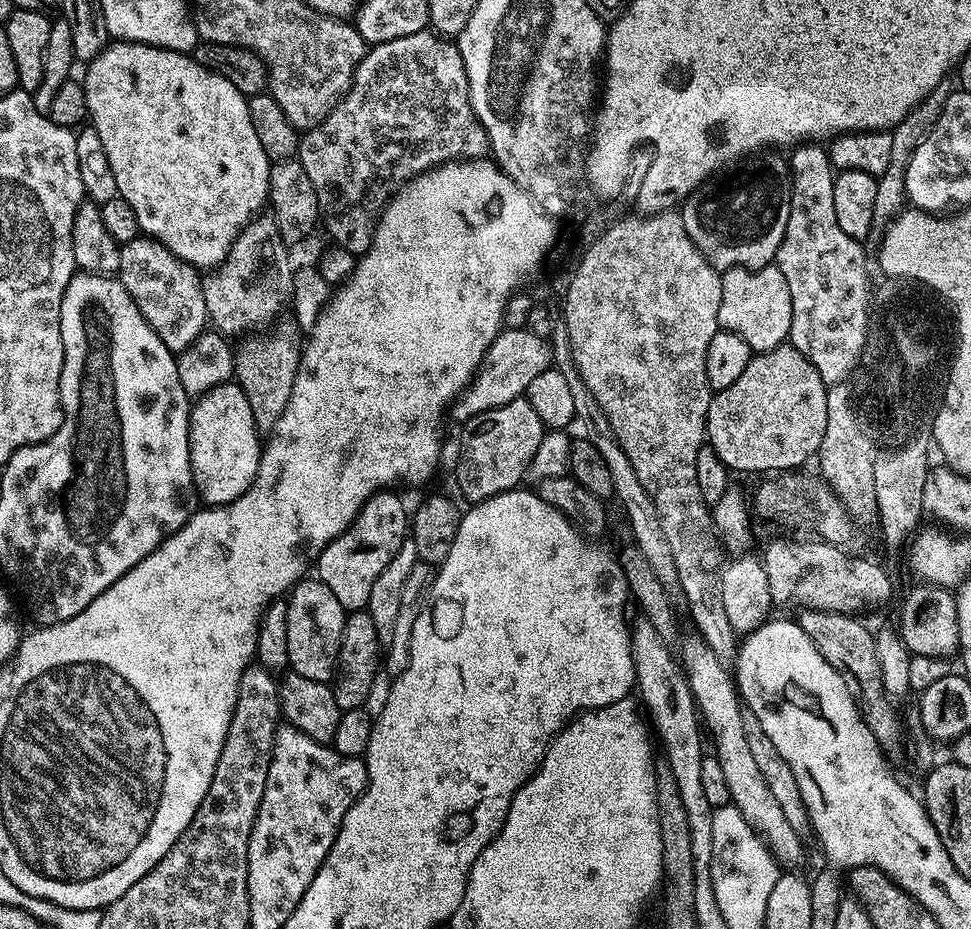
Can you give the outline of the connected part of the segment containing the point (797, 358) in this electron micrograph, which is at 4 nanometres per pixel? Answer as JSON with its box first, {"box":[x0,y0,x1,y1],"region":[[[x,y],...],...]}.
{"box":[706,342,826,474],"region":[[[785,342],[769,352],[755,353],[752,357],[752,361],[746,366],[746,370],[742,370],[742,375],[734,381],[734,386],[713,391],[710,410],[708,411],[706,440],[714,450],[714,454],[718,454],[720,461],[733,473],[764,472],[760,474],[779,474],[781,472],[799,469],[801,466],[804,466],[804,463],[806,463],[811,456],[813,459],[813,457],[819,453],[820,447],[822,446],[822,434],[825,434],[826,429],[826,416],[826,386],[824,385],[822,374],[818,374],[818,370],[814,370],[814,362],[810,362],[810,358],[803,356],[791,342]]]}

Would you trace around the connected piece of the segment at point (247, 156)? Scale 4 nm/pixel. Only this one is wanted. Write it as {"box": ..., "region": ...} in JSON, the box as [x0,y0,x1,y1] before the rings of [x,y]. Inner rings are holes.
{"box":[82,42,270,270],"region":[[[112,42],[102,49],[93,60],[87,61],[88,68],[82,75],[85,90],[87,119],[94,130],[98,130],[98,138],[102,138],[102,147],[106,150],[106,158],[110,161],[110,170],[114,170],[116,191],[134,210],[134,218],[138,218],[138,226],[143,235],[157,240],[166,246],[178,258],[192,265],[197,270],[212,270],[223,264],[230,254],[236,239],[252,220],[261,215],[268,204],[268,169],[270,161],[266,150],[262,150],[262,142],[258,142],[258,134],[254,134],[254,122],[250,122],[248,96],[234,86],[234,82],[226,82],[222,74],[214,74],[206,70],[198,61],[193,60],[186,52],[175,52],[165,48],[155,48],[149,44],[129,44]]]}

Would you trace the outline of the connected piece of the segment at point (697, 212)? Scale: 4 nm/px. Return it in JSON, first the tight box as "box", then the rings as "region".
{"box":[679,150,792,270],"region":[[[760,150],[703,180],[682,201],[679,209],[686,234],[698,246],[698,250],[717,270],[730,268],[766,268],[775,261],[776,251],[786,234],[786,222],[790,222],[790,198],[792,178],[790,164],[776,150]]]}

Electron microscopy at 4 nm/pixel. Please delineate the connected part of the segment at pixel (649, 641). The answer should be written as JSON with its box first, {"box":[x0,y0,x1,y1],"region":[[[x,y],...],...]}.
{"box":[629,616,715,888],"region":[[[645,616],[631,623],[629,640],[631,642],[632,661],[635,664],[636,690],[640,692],[641,703],[646,704],[654,722],[655,733],[660,734],[662,746],[666,752],[665,763],[671,768],[678,792],[686,809],[687,822],[690,825],[691,861],[694,865],[694,888],[713,886],[712,862],[715,856],[713,846],[713,818],[715,811],[704,797],[700,771],[702,770],[702,724],[696,710],[696,700],[685,678],[684,667],[675,651],[668,646],[667,637]]]}

